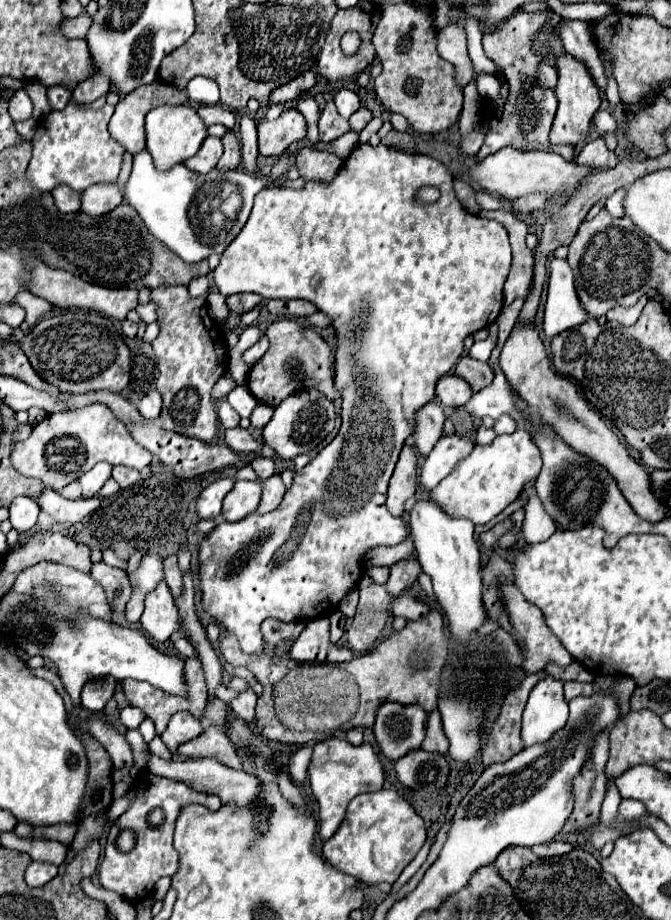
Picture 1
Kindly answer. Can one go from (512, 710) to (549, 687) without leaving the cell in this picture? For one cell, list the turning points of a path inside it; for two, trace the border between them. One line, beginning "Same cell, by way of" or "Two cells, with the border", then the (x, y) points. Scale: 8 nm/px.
Two cells, with the border (524, 748), (521, 737), (522, 716), (533, 687), (541, 679), (544, 679), (546, 675)

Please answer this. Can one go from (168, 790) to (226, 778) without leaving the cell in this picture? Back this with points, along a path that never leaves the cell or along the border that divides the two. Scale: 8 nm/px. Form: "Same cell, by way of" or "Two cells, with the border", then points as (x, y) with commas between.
Two cells, with the border (145, 769), (153, 773), (153, 775), (186, 783), (187, 787), (195, 791), (216, 795), (221, 800), (222, 806)

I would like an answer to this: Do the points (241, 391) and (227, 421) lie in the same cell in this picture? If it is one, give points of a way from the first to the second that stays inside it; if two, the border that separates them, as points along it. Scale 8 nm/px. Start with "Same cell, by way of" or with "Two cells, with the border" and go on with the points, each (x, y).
Two cells, with the border (226, 398), (227, 401), (230, 403), (230, 406), (233, 407), (233, 409), (239, 414), (240, 418)

